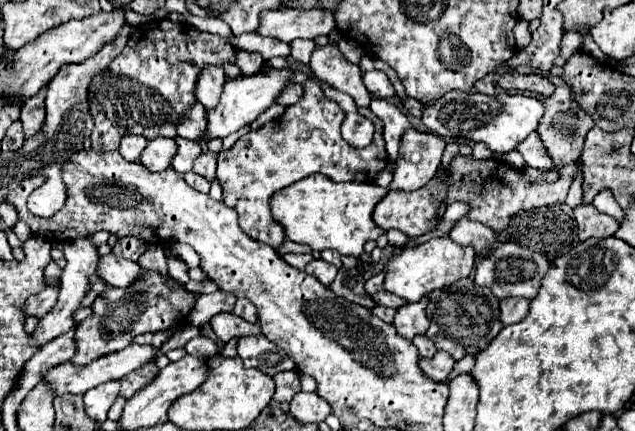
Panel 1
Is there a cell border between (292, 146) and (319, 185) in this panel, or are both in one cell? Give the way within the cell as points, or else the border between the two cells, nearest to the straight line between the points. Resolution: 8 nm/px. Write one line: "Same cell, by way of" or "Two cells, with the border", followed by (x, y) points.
Two cells, with the border (277, 193), (280, 189), (285, 189), (288, 185), (292, 185), (292, 183), (316, 173), (323, 173), (324, 177), (336, 183), (359, 182)

